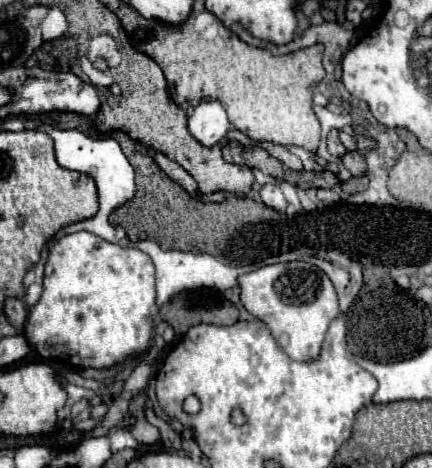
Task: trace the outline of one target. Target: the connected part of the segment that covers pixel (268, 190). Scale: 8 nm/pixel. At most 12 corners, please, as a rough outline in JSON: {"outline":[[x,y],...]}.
{"outline":[[275,184],[261,188],[263,204],[285,210],[287,202]]}

